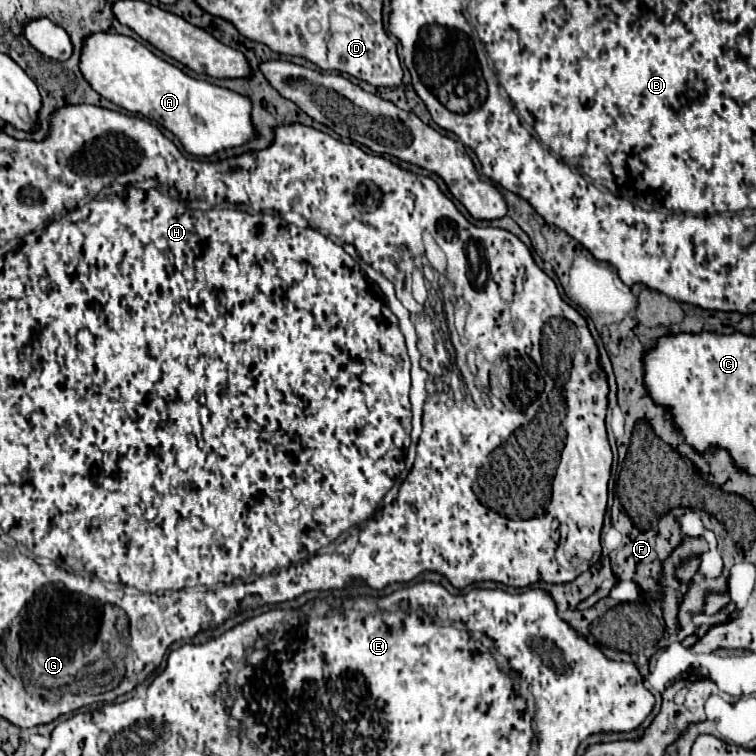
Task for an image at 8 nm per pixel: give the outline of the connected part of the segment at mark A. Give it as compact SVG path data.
M107 32L89 34L83 40L79 70L97 94L101 94L103 98L111 100L113 104L117 104L117 106L121 106L129 112L141 114L147 120L153 120L153 122L165 126L169 132L173 132L183 142L183 146L189 154L211 156L217 150L241 146L253 136L251 102L245 96L241 96L237 92L231 92L227 88L209 84L205 80L195 80L195 78L187 76L177 66L173 66L167 60L155 56L147 46L143 46L141 42L137 42L133 38L127 38L127 36L121 36L121 34L107 34Z

